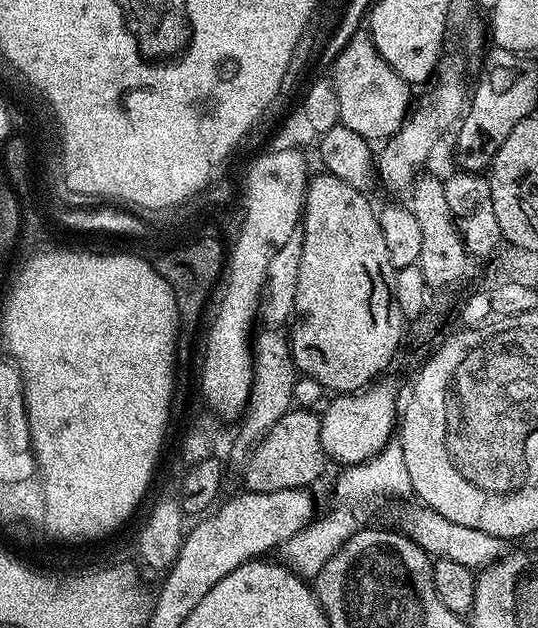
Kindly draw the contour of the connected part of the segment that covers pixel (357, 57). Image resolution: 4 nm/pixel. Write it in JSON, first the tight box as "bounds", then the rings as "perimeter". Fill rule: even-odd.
{"bounds":[331,30,411,142],"perimeter":[[[359,30],[350,38],[331,72],[335,94],[339,94],[339,122],[347,130],[355,130],[355,134],[370,142],[384,142],[401,129],[411,111],[411,85],[381,57],[368,31]]]}

